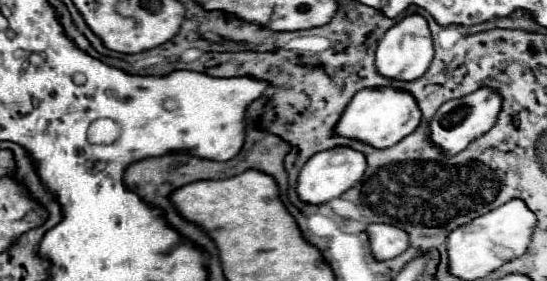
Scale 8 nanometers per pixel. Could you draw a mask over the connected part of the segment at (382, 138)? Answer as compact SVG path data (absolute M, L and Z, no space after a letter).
M365 88L353 96L349 106L345 108L339 124L337 134L355 138L361 142L367 142L375 148L387 148L415 132L415 128L421 124L421 108L411 92L399 90L399 88Z

